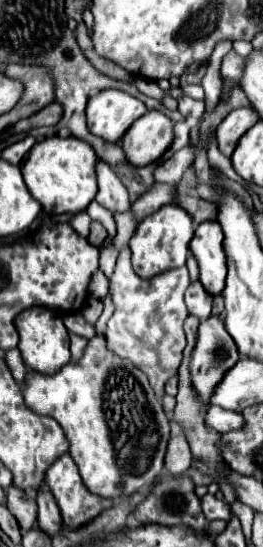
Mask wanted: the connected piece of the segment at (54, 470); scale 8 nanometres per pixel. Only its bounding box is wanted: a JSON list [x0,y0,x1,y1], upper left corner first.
[45,454,113,528]

